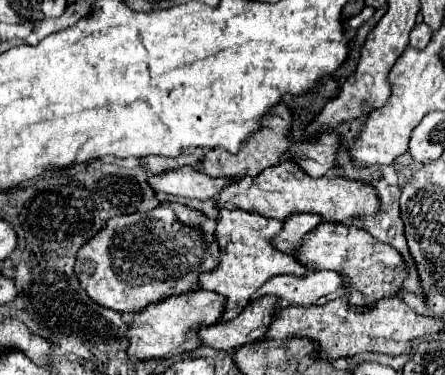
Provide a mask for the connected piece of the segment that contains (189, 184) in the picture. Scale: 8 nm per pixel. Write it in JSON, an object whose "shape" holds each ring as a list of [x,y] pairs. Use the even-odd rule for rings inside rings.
{"shape":[[[180,167],[180,169],[174,169],[170,173],[160,173],[160,175],[150,175],[148,179],[148,185],[154,189],[154,191],[162,191],[166,195],[178,195],[178,197],[194,197],[194,199],[212,199],[218,195],[218,191],[226,185],[226,183],[232,183],[234,179],[226,179],[226,177],[208,177],[200,171],[196,171],[194,167]]]}

